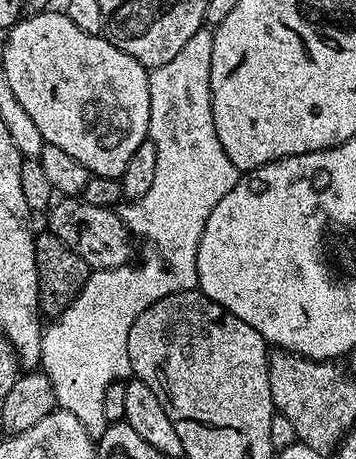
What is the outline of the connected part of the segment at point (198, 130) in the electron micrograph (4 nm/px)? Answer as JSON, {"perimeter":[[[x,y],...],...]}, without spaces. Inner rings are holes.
{"perimeter":[[[201,27],[197,33],[190,35],[186,47],[182,47],[182,51],[178,51],[178,55],[170,59],[170,63],[162,63],[162,67],[156,69],[160,72],[160,77],[155,77],[152,72],[148,74],[148,136],[157,149],[154,183],[141,201],[125,204],[119,210],[120,218],[132,232],[133,238],[139,244],[140,241],[144,244],[144,258],[140,262],[137,260],[117,269],[97,269],[89,272],[88,281],[81,287],[80,293],[65,307],[59,318],[51,322],[52,326],[44,329],[40,365],[42,372],[54,387],[57,406],[74,415],[74,419],[78,419],[78,423],[82,423],[82,427],[86,427],[86,431],[94,439],[99,439],[109,426],[103,411],[103,399],[106,397],[107,388],[133,376],[132,364],[128,358],[128,336],[130,327],[134,327],[134,319],[138,319],[138,315],[142,315],[146,307],[158,303],[158,299],[166,299],[166,295],[174,295],[199,286],[198,243],[202,239],[206,219],[210,219],[210,211],[218,207],[222,195],[233,189],[242,177],[241,170],[236,169],[234,163],[230,163],[230,155],[222,151],[222,143],[218,143],[218,131],[214,131],[210,91],[210,55],[214,51],[212,34],[211,28]]]}

